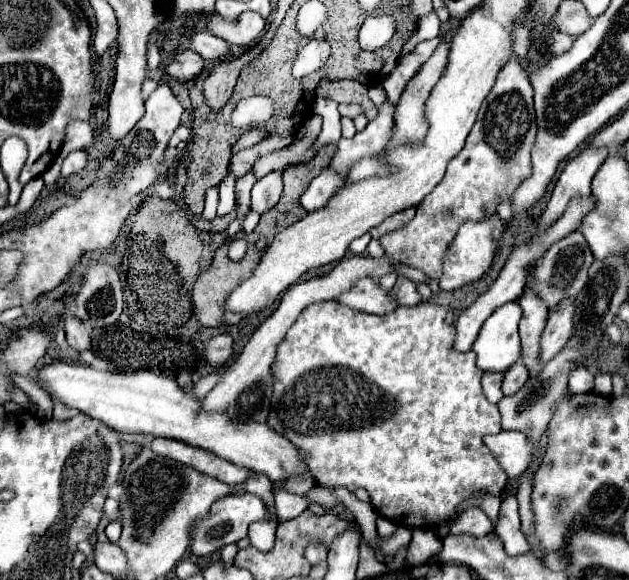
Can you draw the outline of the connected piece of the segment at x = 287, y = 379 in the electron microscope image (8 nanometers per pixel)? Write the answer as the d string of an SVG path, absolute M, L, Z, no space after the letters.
M319 301L311 303L297 317L295 325L287 331L283 341L277 347L277 357L271 369L273 375L273 391L275 399L271 399L271 411L267 423L283 437L287 437L293 445L305 451L307 463L311 465L311 473L321 487L345 487L351 493L363 487L371 495L373 507L395 525L403 525L409 529L433 529L445 519L449 519L455 511L461 509L463 501L477 499L479 495L495 495L503 497L507 491L507 473L495 461L493 453L483 443L485 435L497 435L501 431L501 417L497 405L491 405L481 391L481 375L483 371L475 365L475 353L455 353L451 349L455 339L455 327L445 323L447 309L433 303L419 303L415 307L397 307L393 313L385 315L369 315L355 309L349 309L337 301Z

